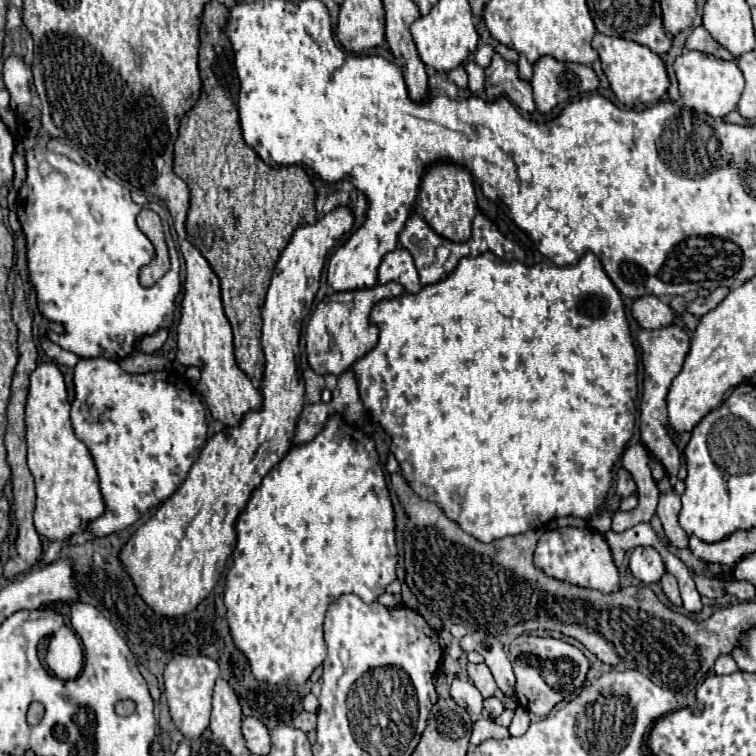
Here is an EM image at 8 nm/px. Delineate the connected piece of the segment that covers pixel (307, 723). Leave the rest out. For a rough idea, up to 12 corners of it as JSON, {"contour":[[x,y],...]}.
{"contour":[[316,713],[294,717],[294,727],[304,733],[316,729]]}

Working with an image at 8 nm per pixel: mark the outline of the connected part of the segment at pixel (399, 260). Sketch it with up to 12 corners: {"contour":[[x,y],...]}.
{"contour":[[404,247],[386,253],[378,283],[422,289],[414,259]]}

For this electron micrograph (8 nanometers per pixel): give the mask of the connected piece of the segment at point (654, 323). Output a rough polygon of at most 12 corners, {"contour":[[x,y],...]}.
{"contour":[[656,295],[634,299],[632,317],[642,329],[672,323],[666,299]]}

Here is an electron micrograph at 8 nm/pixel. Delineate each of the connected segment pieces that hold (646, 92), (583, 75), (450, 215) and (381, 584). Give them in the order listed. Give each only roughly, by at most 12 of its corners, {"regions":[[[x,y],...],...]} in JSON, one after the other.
{"regions":[[[594,35],[602,71],[622,105],[658,101],[670,85],[648,47]],[[542,57],[532,89],[538,113],[598,89],[592,67]],[[428,165],[416,203],[444,239],[470,237],[478,213],[472,173]],[[330,417],[240,513],[224,587],[258,681],[396,579],[374,441]]]}

